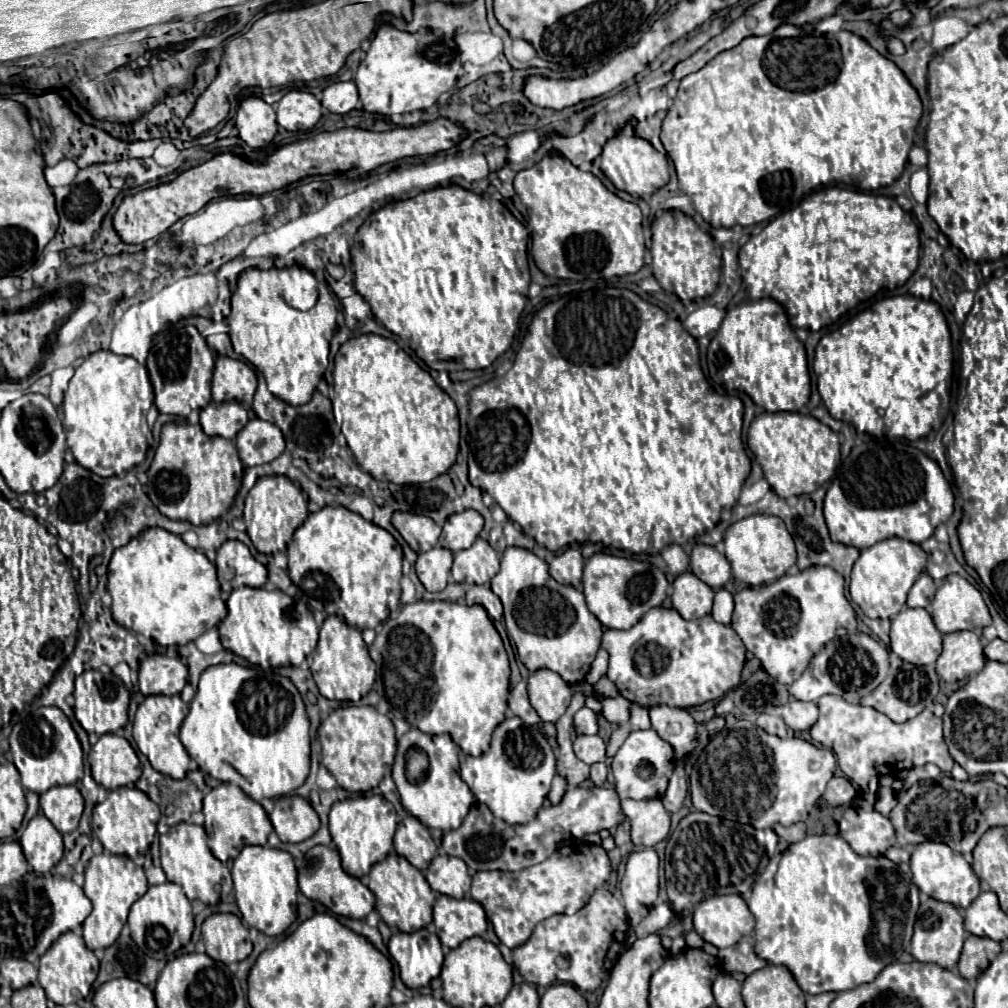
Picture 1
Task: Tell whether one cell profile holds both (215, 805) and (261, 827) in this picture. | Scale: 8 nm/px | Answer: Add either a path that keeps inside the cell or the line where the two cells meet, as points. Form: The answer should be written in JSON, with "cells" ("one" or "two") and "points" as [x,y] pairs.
{"cells":"one","points":[[233,803],[247,805]]}

